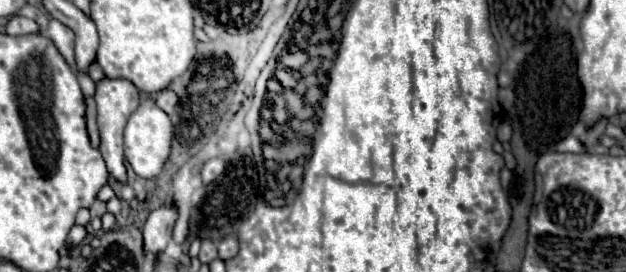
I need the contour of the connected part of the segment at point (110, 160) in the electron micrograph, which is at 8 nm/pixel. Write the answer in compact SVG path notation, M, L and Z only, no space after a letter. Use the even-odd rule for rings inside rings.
M104 78L96 84L96 106L98 106L98 130L100 130L100 152L104 156L104 162L108 166L108 174L124 184L126 182L126 168L124 168L124 142L122 142L122 132L126 126L128 116L138 108L140 104L140 94L136 86L128 80L110 80Z

